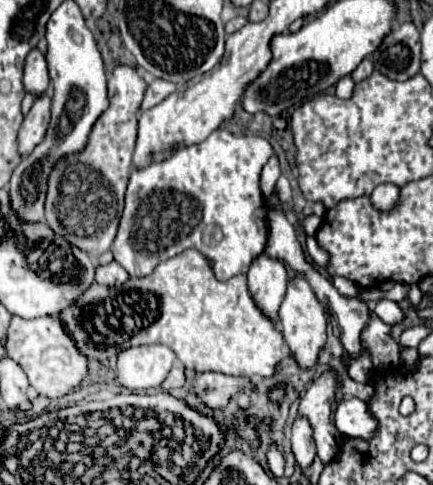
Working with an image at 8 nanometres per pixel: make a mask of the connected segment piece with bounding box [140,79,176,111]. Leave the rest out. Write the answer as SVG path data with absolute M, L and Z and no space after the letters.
M156 79L156 81L146 89L146 95L144 95L144 101L142 101L140 111L146 111L146 109L158 105L160 101L164 101L164 99L166 99L168 95L172 95L174 91L176 91L176 85L174 85L174 83Z

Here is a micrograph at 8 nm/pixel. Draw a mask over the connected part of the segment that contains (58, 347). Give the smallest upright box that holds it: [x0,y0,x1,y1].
[4,317,88,399]

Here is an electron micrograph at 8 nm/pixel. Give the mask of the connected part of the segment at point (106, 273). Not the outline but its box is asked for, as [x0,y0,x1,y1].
[96,261,128,287]

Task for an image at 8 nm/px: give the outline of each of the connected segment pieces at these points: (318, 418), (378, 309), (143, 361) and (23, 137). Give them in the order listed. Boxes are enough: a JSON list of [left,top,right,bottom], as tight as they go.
[[298,371,338,463],[374,299,404,325],[118,345,176,391],[18,97,50,157]]

